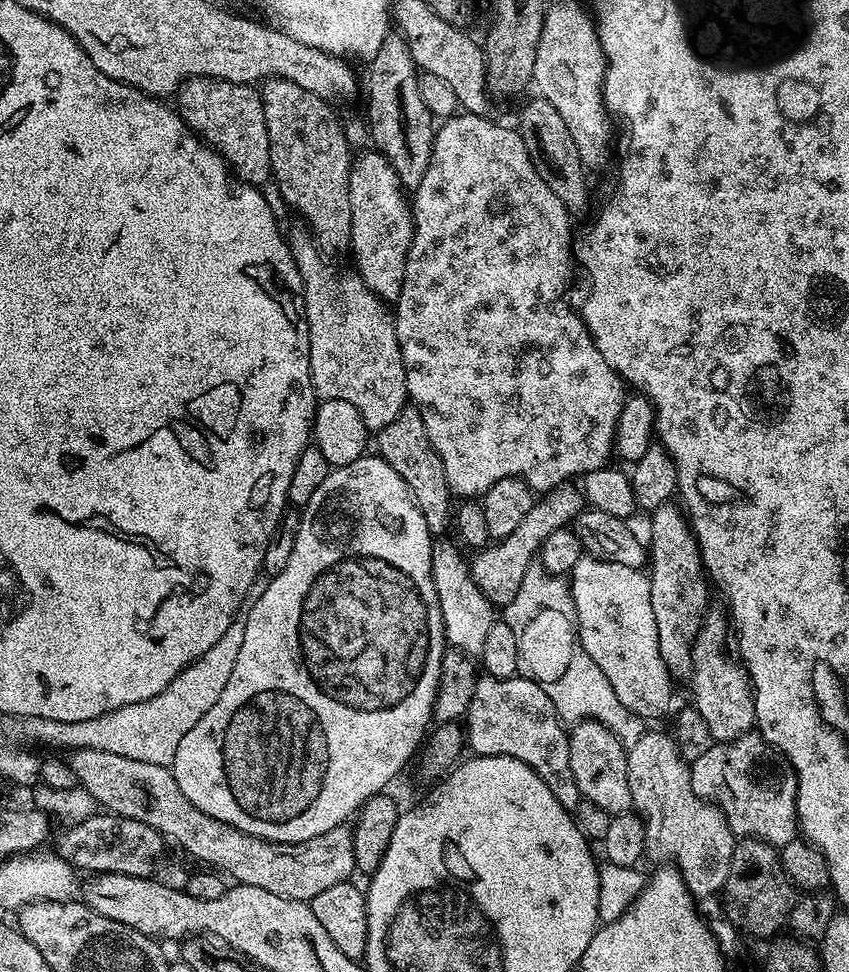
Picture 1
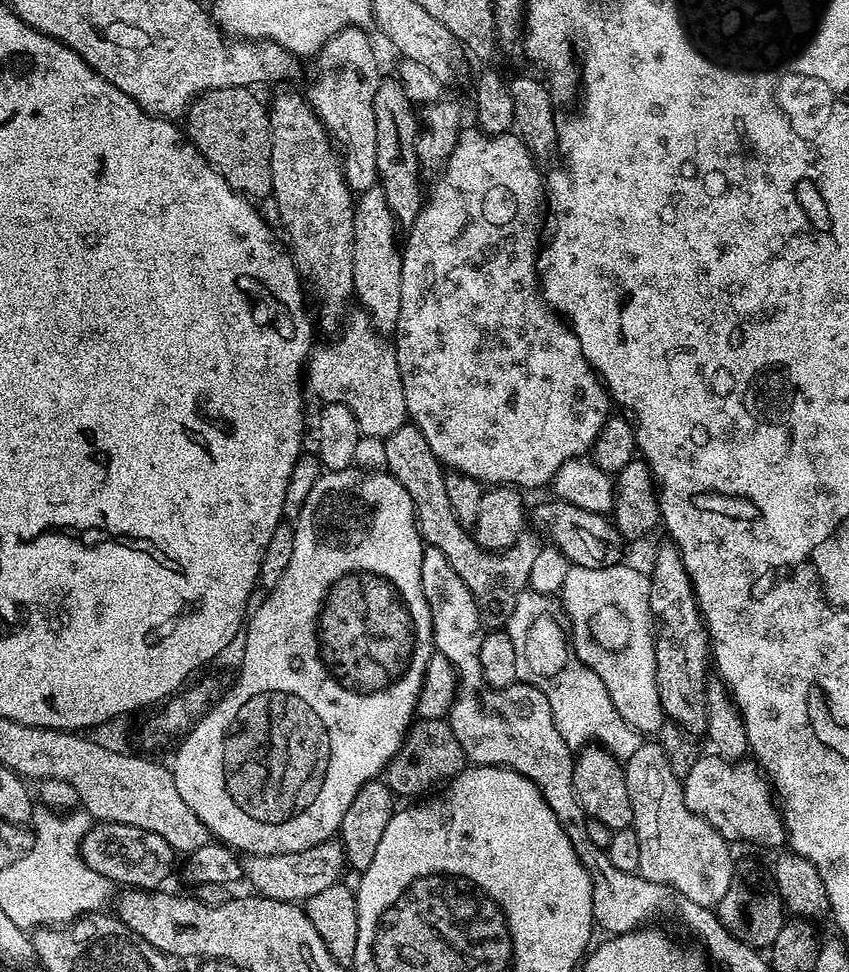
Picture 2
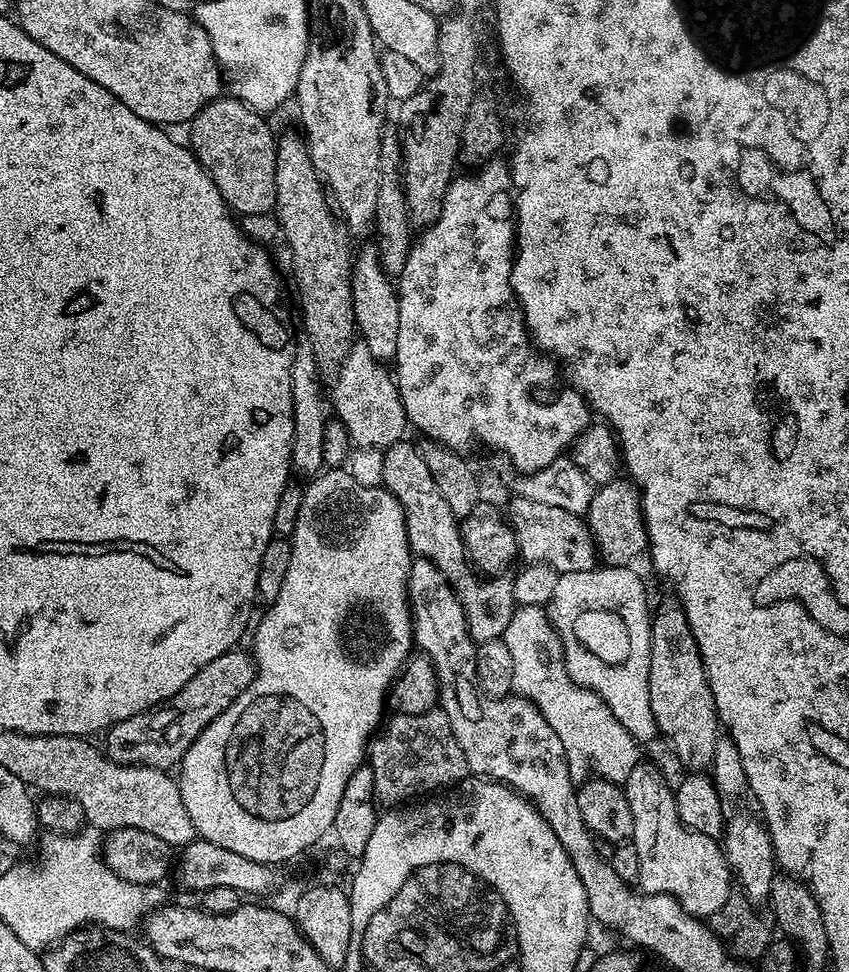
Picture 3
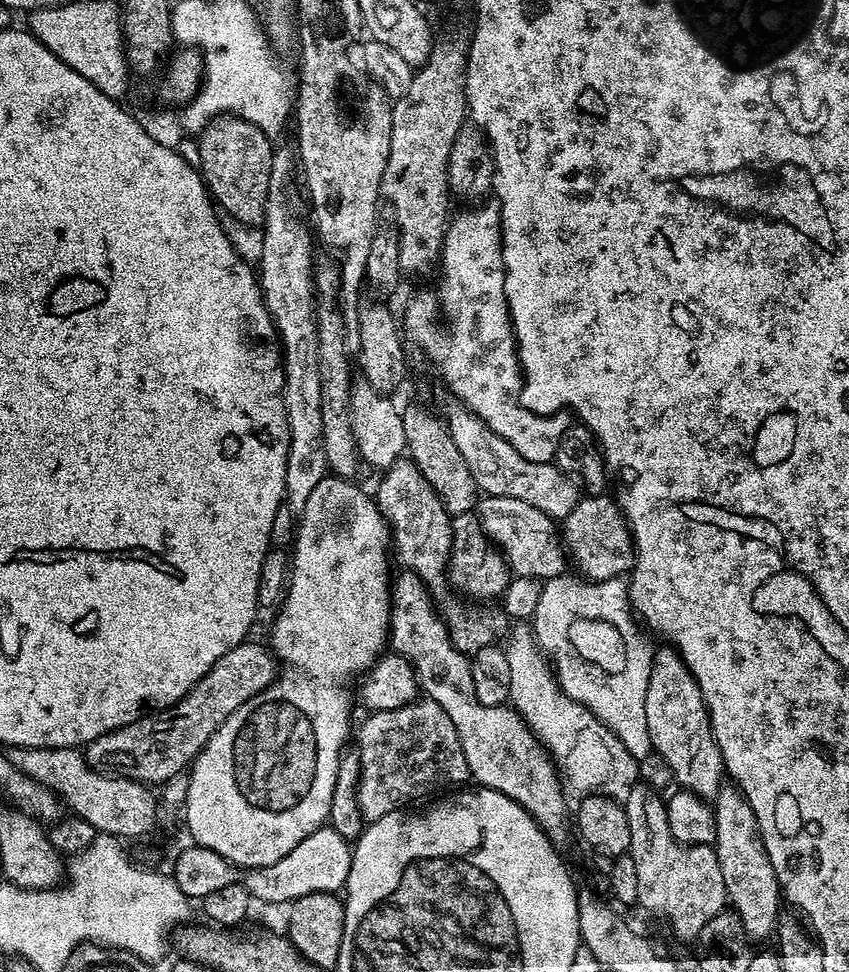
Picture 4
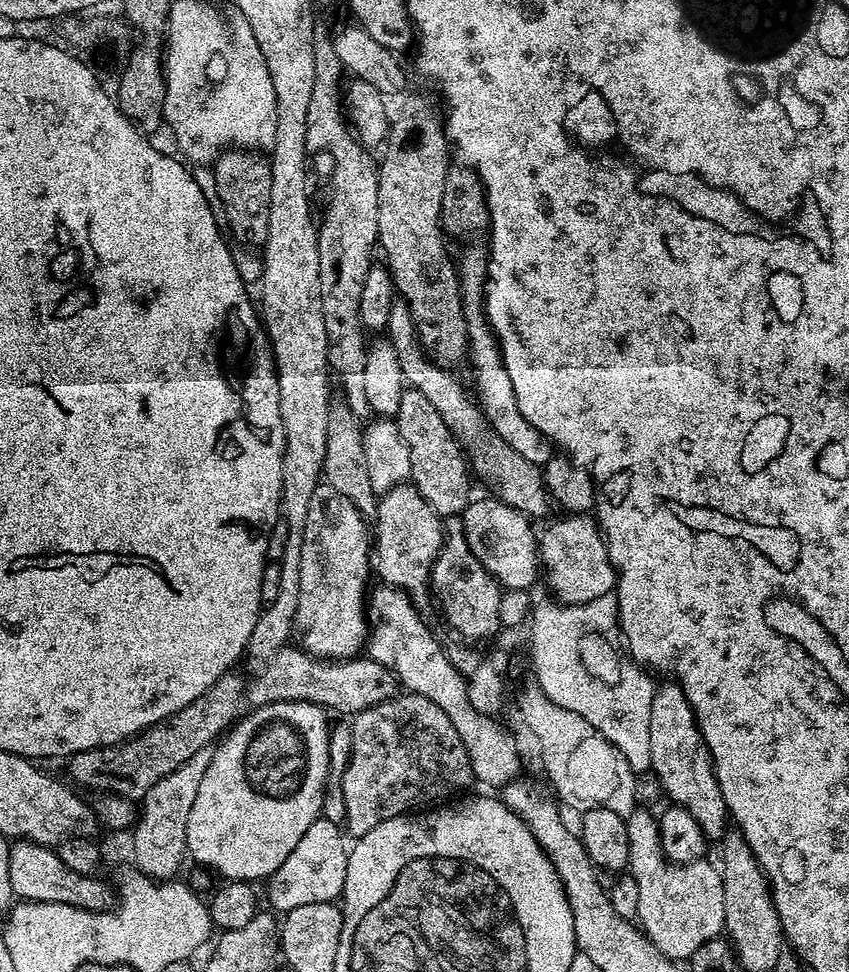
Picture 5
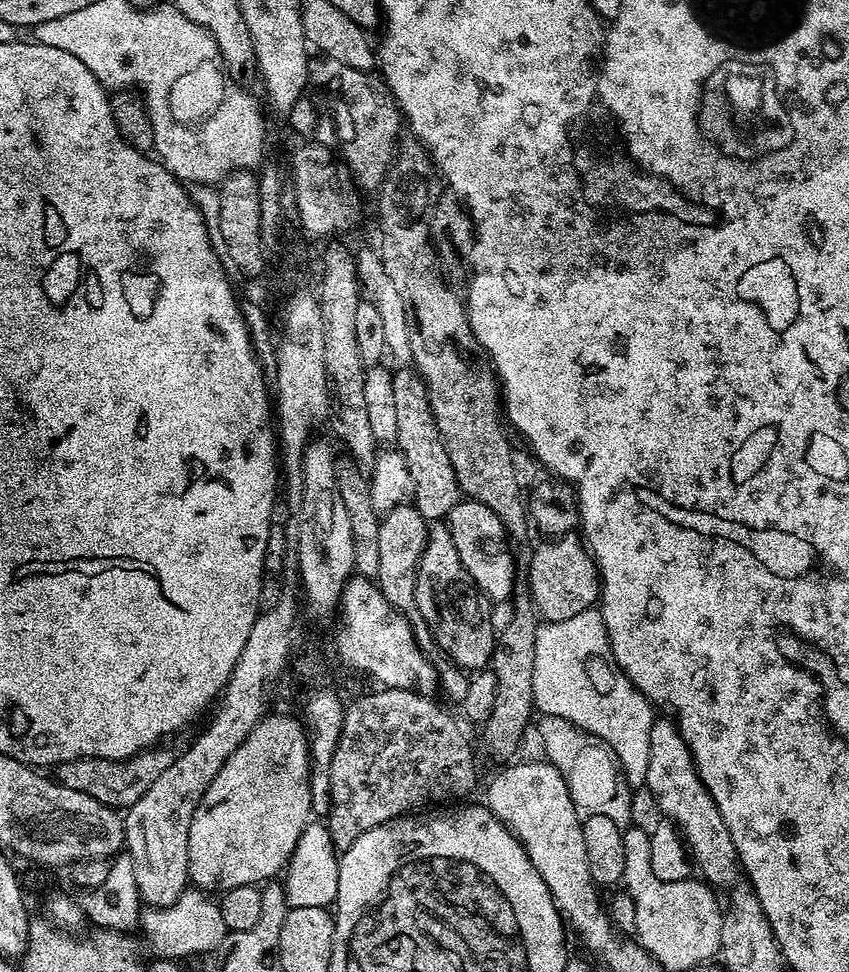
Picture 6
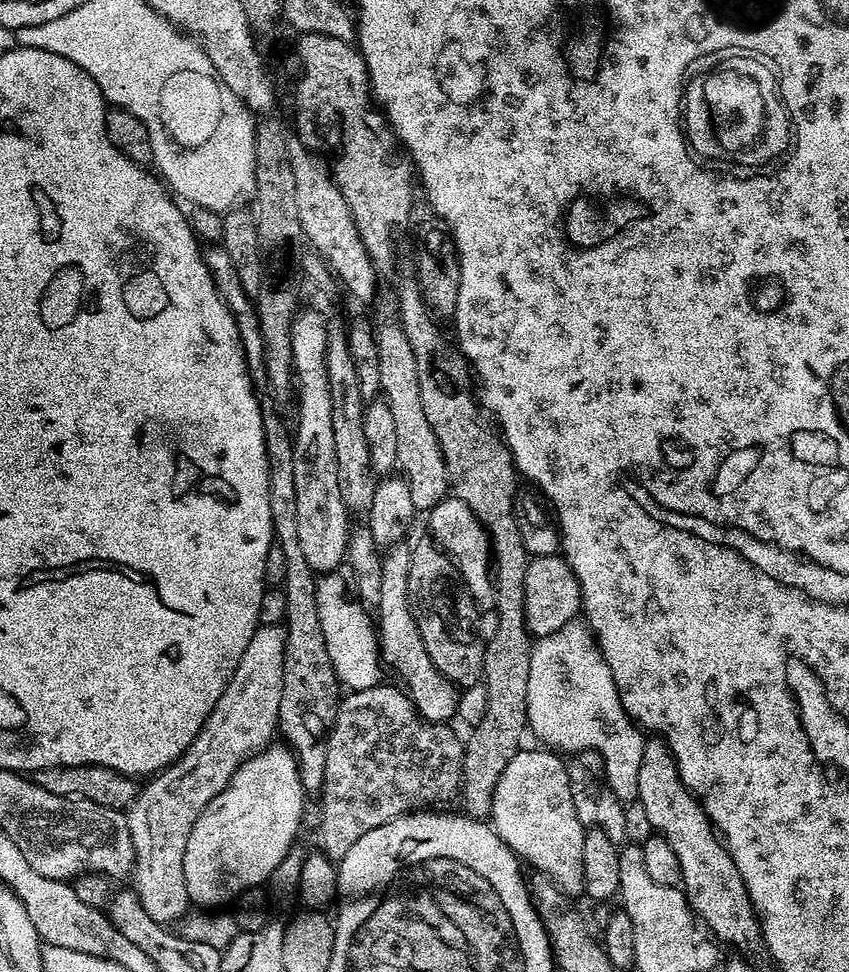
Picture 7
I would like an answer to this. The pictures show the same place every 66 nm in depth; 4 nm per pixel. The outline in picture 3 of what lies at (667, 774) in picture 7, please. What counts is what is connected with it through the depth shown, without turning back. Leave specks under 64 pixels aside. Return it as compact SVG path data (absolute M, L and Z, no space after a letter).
M669 598L657 612L655 609L650 646L650 714L654 714L656 731L668 739L673 754L688 770L707 769L716 741L721 739L722 725L716 717L716 703L696 639L683 608L675 599Z

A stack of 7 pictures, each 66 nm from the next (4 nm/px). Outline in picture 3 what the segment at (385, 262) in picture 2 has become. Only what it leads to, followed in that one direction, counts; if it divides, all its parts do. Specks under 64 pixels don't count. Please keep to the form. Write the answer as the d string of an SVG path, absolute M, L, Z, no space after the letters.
M368 242L352 261L352 305L359 339L381 362L393 359L398 350L398 288L382 270L375 243Z

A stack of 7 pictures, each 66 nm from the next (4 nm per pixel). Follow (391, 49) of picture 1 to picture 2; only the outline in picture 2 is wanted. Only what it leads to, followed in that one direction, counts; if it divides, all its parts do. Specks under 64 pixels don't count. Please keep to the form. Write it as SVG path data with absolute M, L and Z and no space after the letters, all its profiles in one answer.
M396 78L381 79L378 94L374 94L374 122L378 130L376 139L376 179L390 214L394 214L401 229L411 228L418 218L422 203L420 175L422 169L418 158L418 134L422 131L414 103L407 97L406 90Z

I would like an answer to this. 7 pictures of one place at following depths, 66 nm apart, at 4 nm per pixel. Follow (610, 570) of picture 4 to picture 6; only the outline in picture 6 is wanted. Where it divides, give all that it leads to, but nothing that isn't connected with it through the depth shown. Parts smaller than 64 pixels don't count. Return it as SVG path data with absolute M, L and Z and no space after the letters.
M574 532L564 533L563 536L553 540L544 540L534 552L528 564L528 577L526 583L532 596L537 615L545 622L566 621L575 615L584 613L599 601L600 584L599 573L590 552L584 547L583 539Z

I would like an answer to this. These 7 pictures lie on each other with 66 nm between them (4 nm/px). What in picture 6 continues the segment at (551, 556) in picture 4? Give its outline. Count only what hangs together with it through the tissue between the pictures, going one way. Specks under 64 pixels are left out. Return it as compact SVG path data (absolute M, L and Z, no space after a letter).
M464 498L448 511L446 523L450 538L454 538L454 546L458 549L458 558L462 558L462 566L480 591L492 602L508 600L514 591L512 552L508 549L508 531L504 529L498 514L494 514L488 506L482 506L482 502Z

